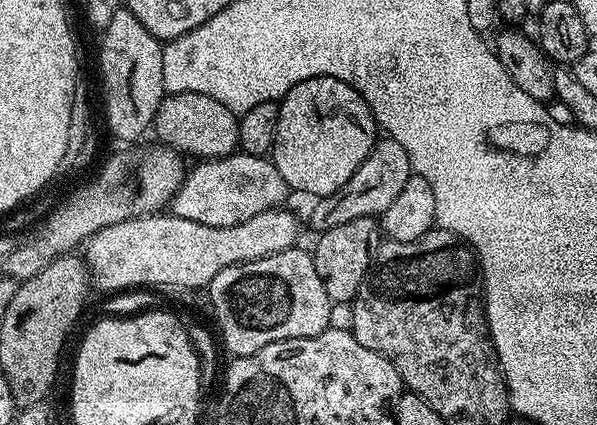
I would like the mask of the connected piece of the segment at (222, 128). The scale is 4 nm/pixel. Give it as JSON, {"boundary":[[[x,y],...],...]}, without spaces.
{"boundary":[[[197,91],[175,92],[165,95],[159,104],[152,127],[161,145],[175,149],[189,157],[199,159],[222,159],[233,154],[239,147],[240,124],[237,113],[216,98],[198,94]]]}

